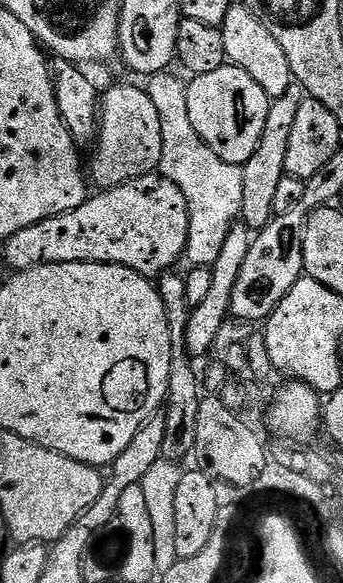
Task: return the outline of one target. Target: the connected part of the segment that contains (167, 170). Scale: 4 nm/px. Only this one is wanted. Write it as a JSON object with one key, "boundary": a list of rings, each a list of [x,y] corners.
{"boundary":[[[157,72],[147,79],[146,89],[150,100],[154,100],[154,109],[162,123],[162,156],[159,173],[168,178],[186,196],[190,228],[184,249],[184,258],[189,267],[204,266],[211,268],[222,252],[222,244],[230,234],[230,228],[240,218],[242,208],[242,180],[244,167],[222,160],[214,148],[210,148],[194,132],[190,124],[190,108],[186,108],[188,88],[185,79],[175,78],[172,72]]]}

